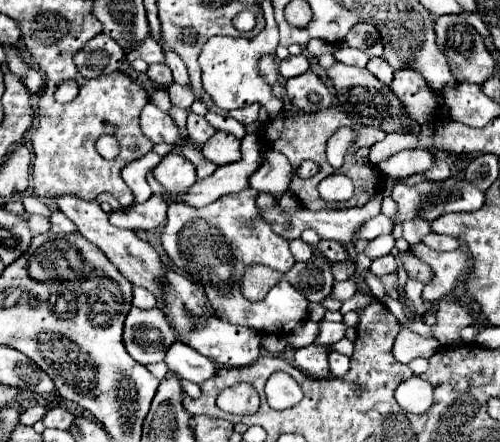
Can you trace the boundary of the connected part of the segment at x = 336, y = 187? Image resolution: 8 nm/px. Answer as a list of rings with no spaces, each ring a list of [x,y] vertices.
[[[329,175],[319,183],[319,195],[325,201],[349,201],[353,197],[353,181],[347,175]]]

